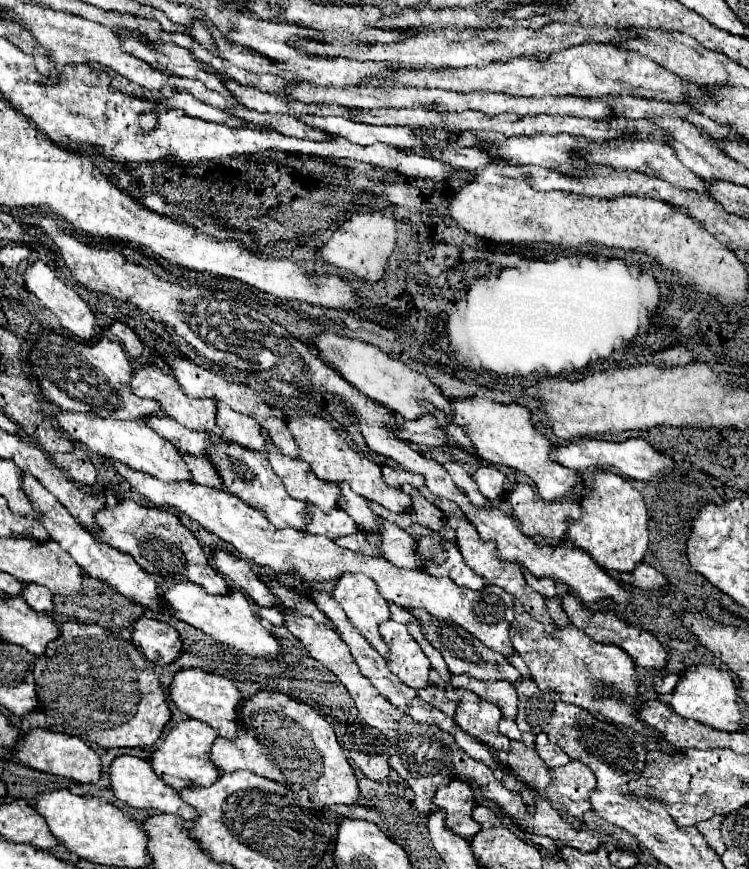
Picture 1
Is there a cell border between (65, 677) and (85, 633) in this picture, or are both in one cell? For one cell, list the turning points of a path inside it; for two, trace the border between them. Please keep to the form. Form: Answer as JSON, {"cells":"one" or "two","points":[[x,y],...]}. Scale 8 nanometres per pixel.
{"cells":"one","points":[[72,662]]}

